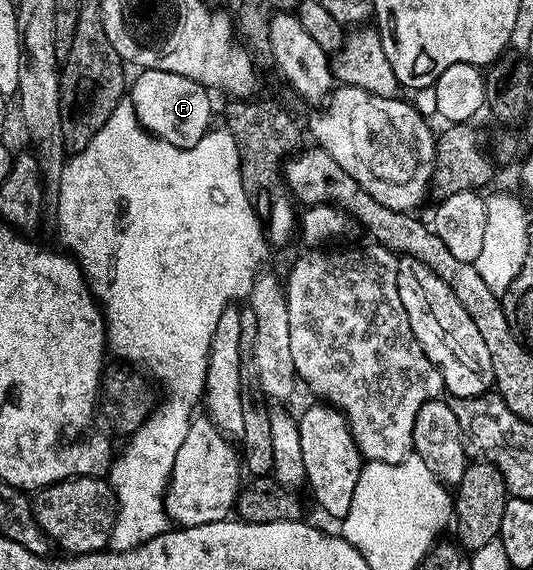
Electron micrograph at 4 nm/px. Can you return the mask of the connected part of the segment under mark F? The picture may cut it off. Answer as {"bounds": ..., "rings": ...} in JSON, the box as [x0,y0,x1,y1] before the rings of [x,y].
{"bounds":[130,69,212,149],"rings":[[[141,69],[136,75],[135,82],[133,79],[130,86],[130,101],[143,128],[177,148],[188,149],[196,146],[212,126],[209,89],[203,87],[198,80],[163,70]]]}

